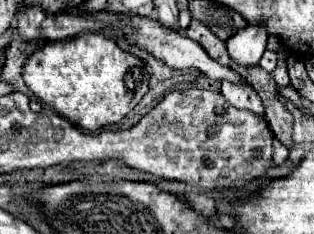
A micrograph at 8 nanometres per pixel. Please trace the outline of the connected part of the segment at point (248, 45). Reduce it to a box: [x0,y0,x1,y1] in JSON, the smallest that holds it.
[226,26,268,66]

